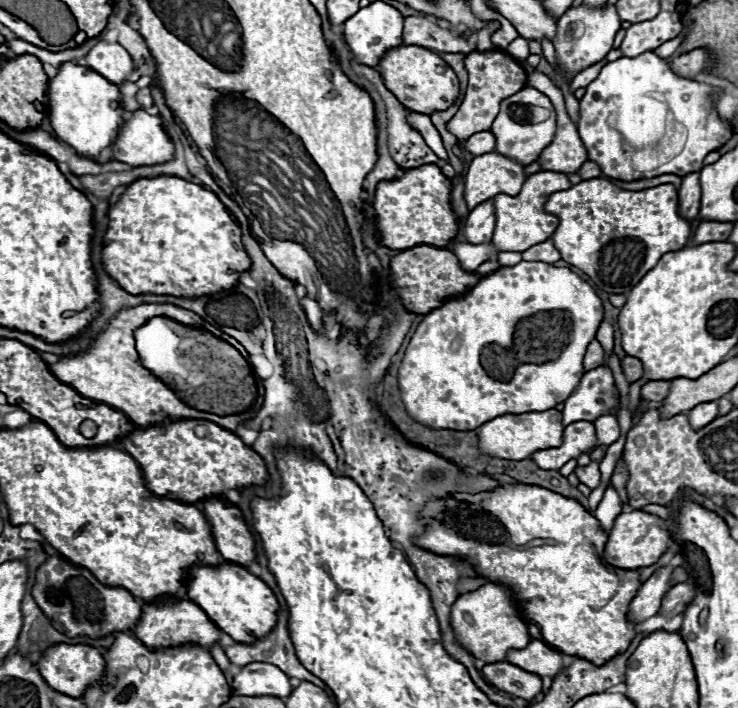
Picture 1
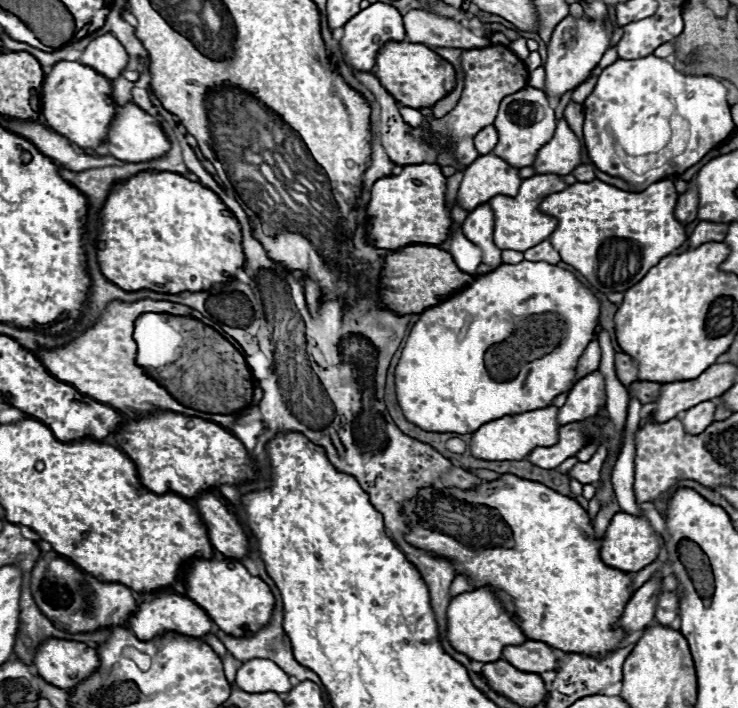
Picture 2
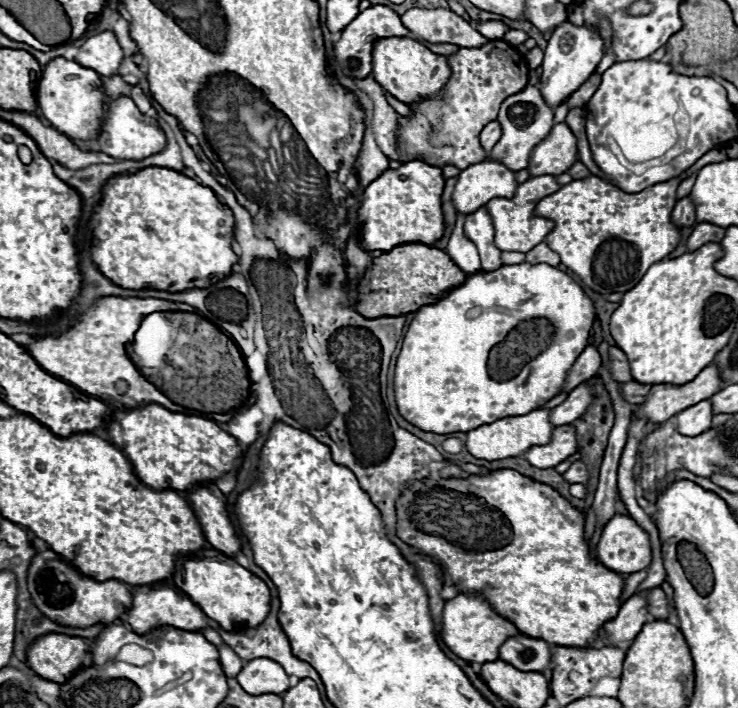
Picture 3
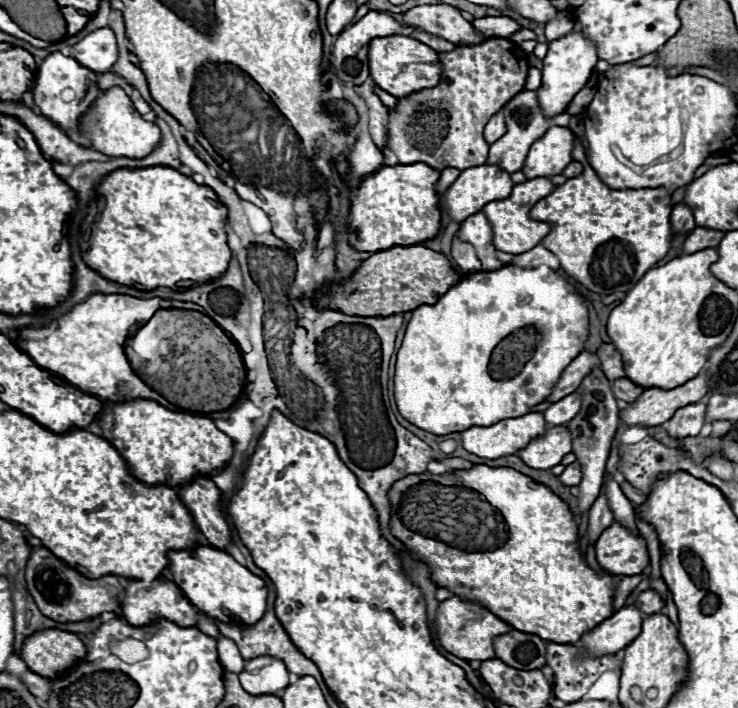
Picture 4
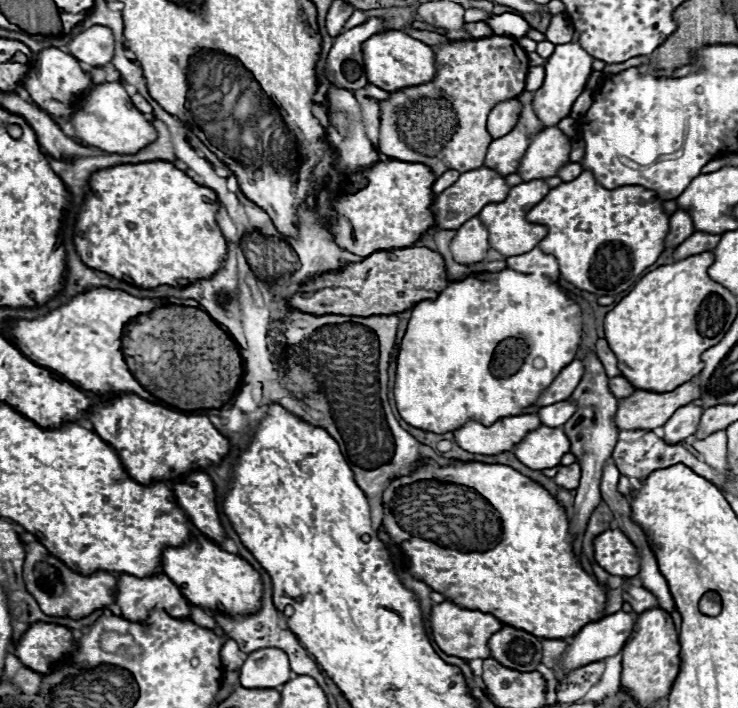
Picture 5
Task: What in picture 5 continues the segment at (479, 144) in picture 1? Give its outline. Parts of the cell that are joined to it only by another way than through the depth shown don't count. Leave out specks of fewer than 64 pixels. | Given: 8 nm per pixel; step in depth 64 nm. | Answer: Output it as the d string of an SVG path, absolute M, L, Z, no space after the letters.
M516 98L496 104L488 116L488 134L492 138L500 138L512 130L512 124L516 124L516 108L520 108L520 102Z

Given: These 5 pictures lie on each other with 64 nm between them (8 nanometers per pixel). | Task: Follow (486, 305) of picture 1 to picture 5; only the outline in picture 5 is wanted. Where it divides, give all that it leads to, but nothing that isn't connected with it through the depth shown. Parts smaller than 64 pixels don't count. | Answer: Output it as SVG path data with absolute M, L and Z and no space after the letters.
M506 268L502 272L474 272L460 282L452 282L444 292L440 292L440 296L434 302L422 300L412 308L412 318L408 322L408 330L398 352L398 368L396 368L396 384L394 384L394 398L396 398L398 412L408 424L436 434L454 432L456 428L462 428L470 420L476 420L480 424L494 424L496 420L500 420L500 416L520 416L520 412L532 406L546 392L546 388L552 384L550 380L552 374L558 376L560 370L574 360L580 342L582 342L582 310L570 296L562 292L558 282L552 282L544 274L522 274L512 268Z

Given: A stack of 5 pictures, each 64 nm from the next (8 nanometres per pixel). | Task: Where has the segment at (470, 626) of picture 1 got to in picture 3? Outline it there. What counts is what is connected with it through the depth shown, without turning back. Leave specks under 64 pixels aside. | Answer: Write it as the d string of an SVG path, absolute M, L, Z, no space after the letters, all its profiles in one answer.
M458 594L444 606L442 640L454 654L458 654L464 660L480 664L492 662L498 658L498 648L508 638L514 638L518 634L518 628L510 620L502 618L482 594Z

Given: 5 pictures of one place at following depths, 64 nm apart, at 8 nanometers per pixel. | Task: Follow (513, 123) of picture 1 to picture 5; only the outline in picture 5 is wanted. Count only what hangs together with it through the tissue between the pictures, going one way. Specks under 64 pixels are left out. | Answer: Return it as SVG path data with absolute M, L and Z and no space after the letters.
M522 92L518 96L520 100L520 118L516 122L516 126L502 138L492 140L486 160L484 164L488 164L488 168L496 168L496 172L500 172L502 176L514 174L520 166L520 160L524 156L524 152L528 150L528 144L532 140L534 134L542 132L546 126L538 120L538 116L534 114L532 108L532 92Z

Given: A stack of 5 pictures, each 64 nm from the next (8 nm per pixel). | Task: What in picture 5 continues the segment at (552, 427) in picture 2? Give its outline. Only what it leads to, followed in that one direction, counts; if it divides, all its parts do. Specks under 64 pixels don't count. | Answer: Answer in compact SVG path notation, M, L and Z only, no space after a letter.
M522 414L500 418L492 426L482 426L480 422L468 422L454 432L454 440L460 448L480 456L496 456L502 452L512 452L528 432L540 428L542 422L538 414Z

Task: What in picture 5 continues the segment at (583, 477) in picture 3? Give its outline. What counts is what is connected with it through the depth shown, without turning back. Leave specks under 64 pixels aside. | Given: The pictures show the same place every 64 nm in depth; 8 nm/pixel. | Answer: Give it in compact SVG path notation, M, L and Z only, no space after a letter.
M574 462L570 466L560 466L560 472L554 476L554 482L560 484L562 488L568 488L568 490L578 488L578 482L580 482L580 466L578 466L578 462Z

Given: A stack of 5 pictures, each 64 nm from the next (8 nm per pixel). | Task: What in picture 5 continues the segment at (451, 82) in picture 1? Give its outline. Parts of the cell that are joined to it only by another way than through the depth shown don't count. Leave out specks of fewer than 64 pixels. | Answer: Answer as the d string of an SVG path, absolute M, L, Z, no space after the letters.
M388 30L382 34L376 34L364 42L364 64L366 64L366 74L368 82L386 90L386 92L398 92L410 86L420 86L426 82L432 82L436 76L436 54L434 50L400 32L400 30Z

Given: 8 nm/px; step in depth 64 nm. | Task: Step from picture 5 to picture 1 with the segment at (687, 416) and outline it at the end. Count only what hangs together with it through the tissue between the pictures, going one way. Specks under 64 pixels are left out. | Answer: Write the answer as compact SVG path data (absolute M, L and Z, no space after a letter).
M702 402L702 404L694 406L688 412L688 418L690 418L692 428L702 428L708 422L712 422L716 416L718 416L718 404L716 402Z

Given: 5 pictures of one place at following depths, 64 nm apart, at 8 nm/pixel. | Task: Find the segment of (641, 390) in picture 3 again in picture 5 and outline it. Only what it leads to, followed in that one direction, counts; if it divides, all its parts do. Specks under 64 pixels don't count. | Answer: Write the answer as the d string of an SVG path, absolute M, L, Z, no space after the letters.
M616 376L616 378L610 380L610 390L612 390L612 394L616 398L628 398L628 396L632 396L636 392L636 388L622 376Z

